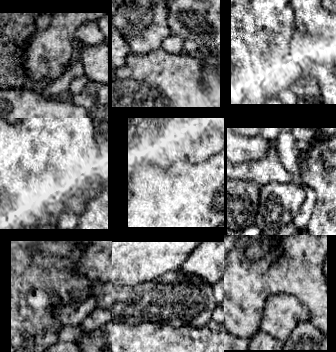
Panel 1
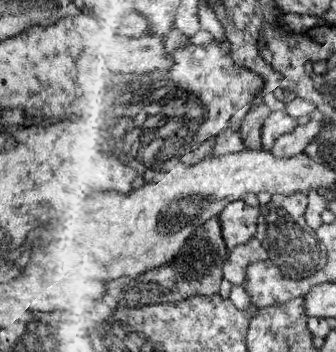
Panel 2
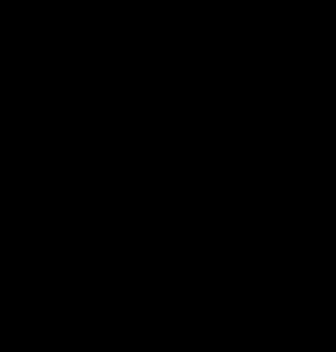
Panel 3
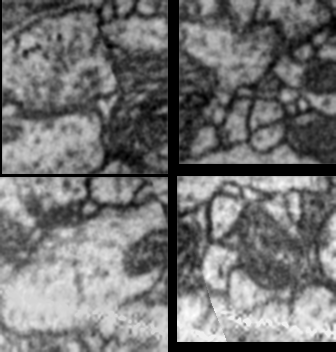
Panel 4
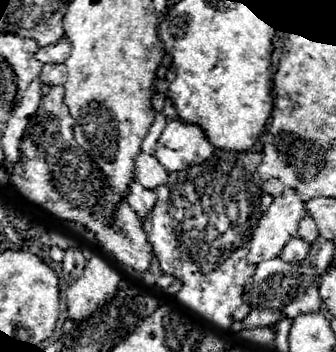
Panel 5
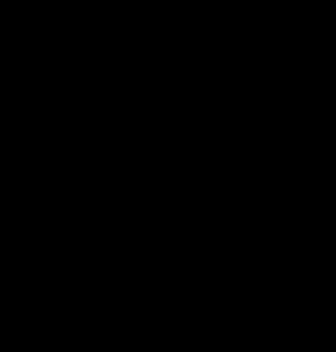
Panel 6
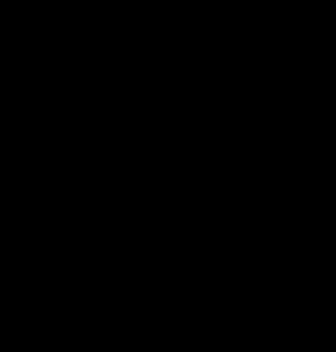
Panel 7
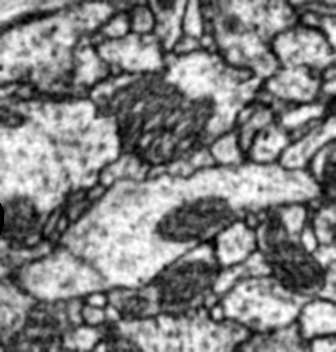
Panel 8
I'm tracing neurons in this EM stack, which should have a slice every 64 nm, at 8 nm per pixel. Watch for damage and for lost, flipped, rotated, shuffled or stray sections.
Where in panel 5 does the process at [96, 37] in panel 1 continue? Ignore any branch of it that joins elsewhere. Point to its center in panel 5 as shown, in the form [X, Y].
[306, 229]

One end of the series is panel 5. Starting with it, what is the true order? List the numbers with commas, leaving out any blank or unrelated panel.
5, 4, 2, 8, 1

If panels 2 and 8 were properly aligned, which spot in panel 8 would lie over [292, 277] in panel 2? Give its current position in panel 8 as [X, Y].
[294, 298]

